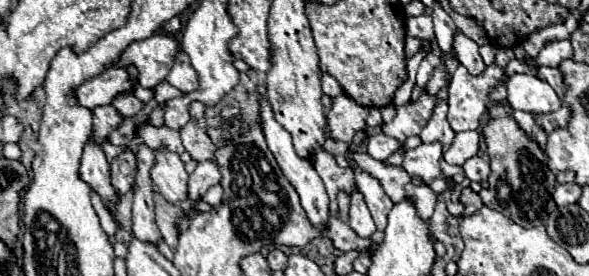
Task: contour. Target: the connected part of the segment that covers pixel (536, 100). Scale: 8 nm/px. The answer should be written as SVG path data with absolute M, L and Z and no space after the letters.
M514 75L508 81L508 103L528 113L550 113L562 107L554 89L534 75Z

